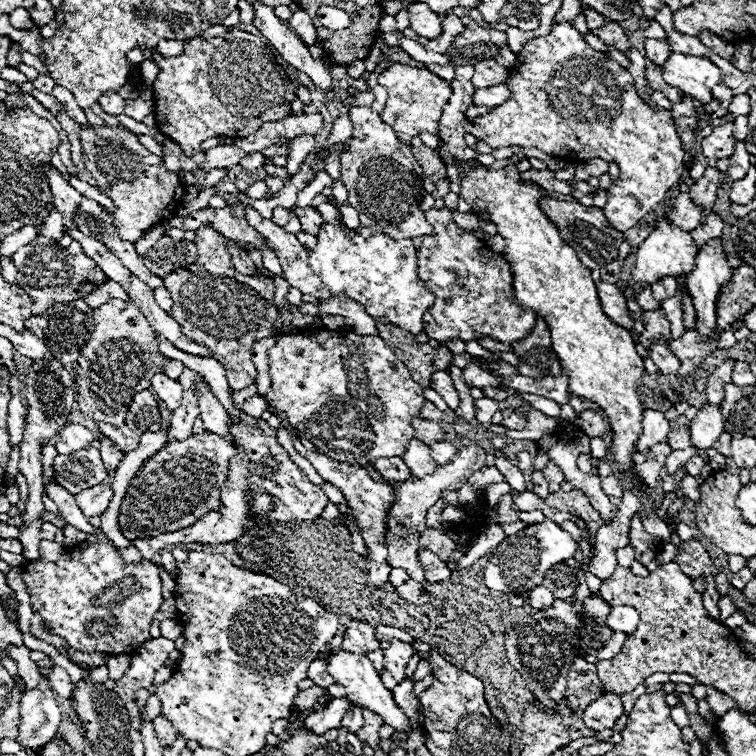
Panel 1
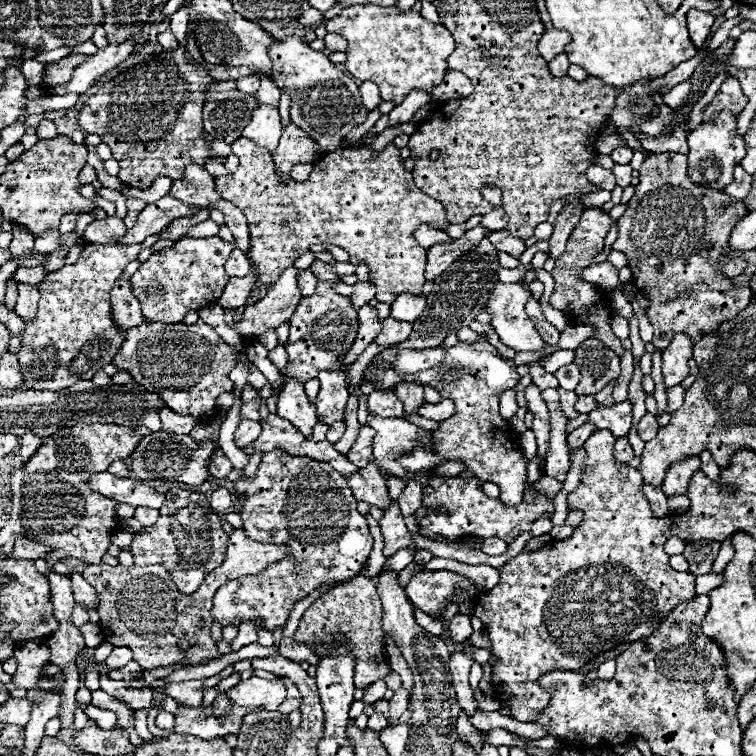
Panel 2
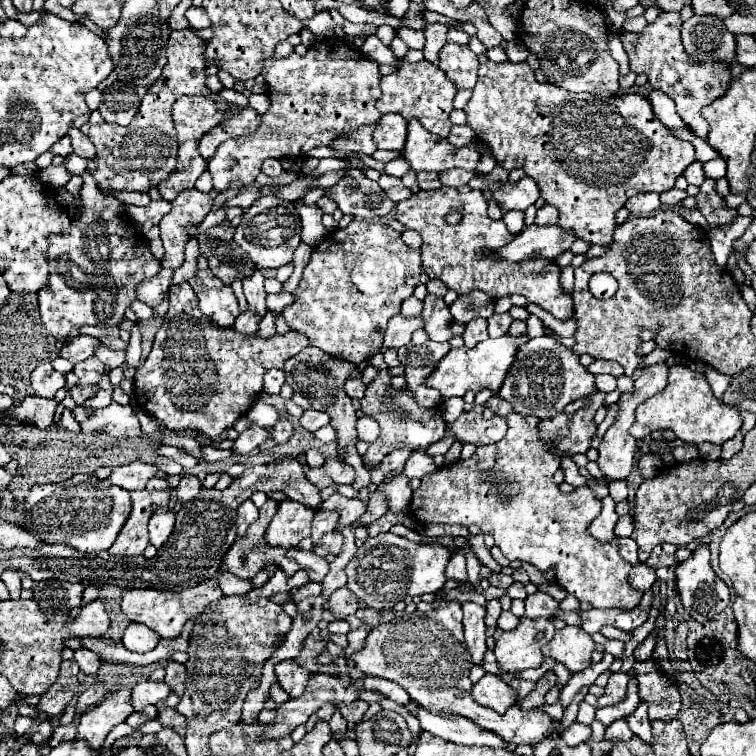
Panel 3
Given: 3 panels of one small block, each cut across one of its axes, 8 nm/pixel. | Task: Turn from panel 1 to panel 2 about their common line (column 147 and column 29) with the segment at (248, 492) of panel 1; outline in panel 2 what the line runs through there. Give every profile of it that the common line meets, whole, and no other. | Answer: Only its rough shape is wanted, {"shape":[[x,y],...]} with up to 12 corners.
{"shape":[[18,538],[8,558],[36,560],[48,554],[48,546]]}

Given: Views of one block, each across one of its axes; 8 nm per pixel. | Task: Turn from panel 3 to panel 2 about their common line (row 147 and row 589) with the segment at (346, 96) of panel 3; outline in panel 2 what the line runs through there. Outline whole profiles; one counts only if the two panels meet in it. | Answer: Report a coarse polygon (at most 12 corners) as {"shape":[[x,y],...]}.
{"shape":[[262,456],[240,516],[294,552],[216,592],[222,626],[282,628],[296,602],[352,580],[366,518],[330,464]]}

